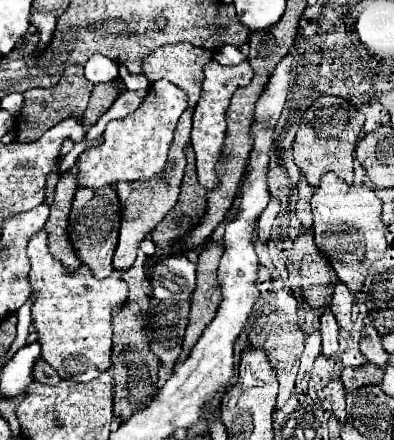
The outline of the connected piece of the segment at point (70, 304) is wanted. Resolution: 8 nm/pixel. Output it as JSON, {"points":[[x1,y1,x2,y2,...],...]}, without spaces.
{"points":[[39,231,29,241,27,255,31,261,29,283,31,283,31,293,35,295,33,307,31,307,31,319,33,319,33,329,39,335,37,341,41,343,41,357,59,373,61,379,75,379,79,383,87,383,99,377,99,373,111,369,111,333,113,333,111,317,115,309,119,309,127,301,127,283,123,283,123,279,117,275,111,275,107,279,95,279,87,265,81,265,77,271,69,273,47,251,45,231]]}

